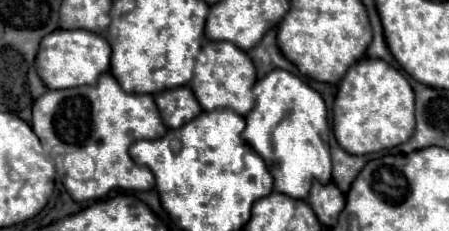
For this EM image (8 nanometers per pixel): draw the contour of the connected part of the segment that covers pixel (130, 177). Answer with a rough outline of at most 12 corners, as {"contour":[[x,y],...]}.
{"contour":[[111,73],[93,87],[41,95],[31,127],[47,153],[85,151],[89,181],[77,202],[151,191],[127,149],[163,137],[151,95]]}

